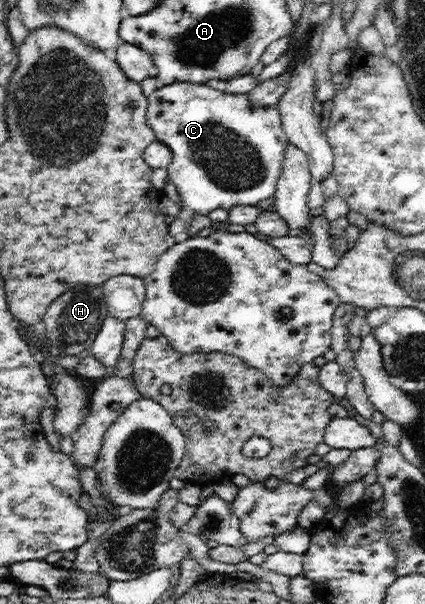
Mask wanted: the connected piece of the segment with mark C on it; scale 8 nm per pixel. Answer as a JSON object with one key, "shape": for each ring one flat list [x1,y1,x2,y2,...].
{"shape":[[176,83,169,87,159,86,159,88,149,96,147,120,149,120,150,126,154,129,157,138,162,142,165,142,173,152,173,161,170,163,167,171,169,172,168,178,170,179,170,182,176,185,180,200,180,210,175,214,175,221,170,224,169,234,175,237,176,243,181,243,185,239,188,226,192,220,194,220,194,216,208,216,208,214,214,212,216,208,224,208,229,211,234,207,249,207,250,205,258,206,262,200,268,200,268,198,275,196,286,143,289,141,282,124,282,109,280,109,280,106,272,104,268,107,256,106,252,100,250,100,249,92,231,93,227,90,220,91,207,86,205,83]]}

